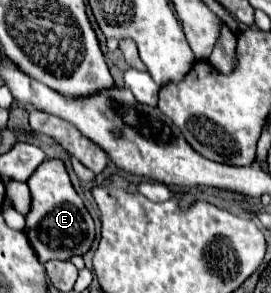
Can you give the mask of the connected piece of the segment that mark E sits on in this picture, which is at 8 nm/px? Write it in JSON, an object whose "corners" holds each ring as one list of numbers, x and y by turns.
{"corners":[[44,160,28,180,32,204,26,214,26,236,44,264,48,260,70,260,76,254,86,254,94,242,94,222,82,198,72,188,62,160]]}

